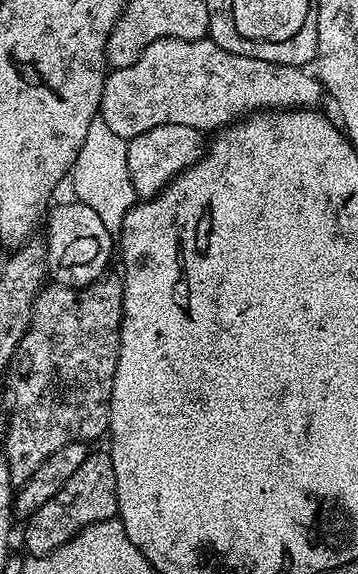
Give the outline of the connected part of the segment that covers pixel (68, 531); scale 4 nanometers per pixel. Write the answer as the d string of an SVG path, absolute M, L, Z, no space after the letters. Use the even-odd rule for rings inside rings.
M92 451L80 463L78 470L25 522L26 553L35 557L43 557L68 543L82 529L101 521L109 521L118 512L118 496L116 495L116 471L112 471L112 459L109 452Z

